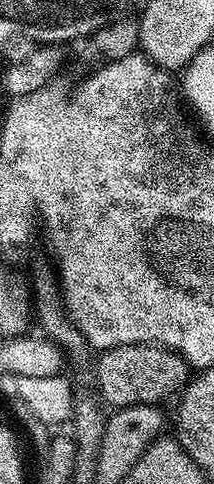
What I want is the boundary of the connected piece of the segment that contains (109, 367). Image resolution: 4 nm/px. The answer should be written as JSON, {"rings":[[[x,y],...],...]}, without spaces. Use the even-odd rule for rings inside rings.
{"rings":[[[153,343],[109,347],[97,357],[99,359],[96,391],[103,400],[106,398],[114,409],[145,403],[161,404],[161,399],[174,394],[177,396],[192,375],[190,364],[177,351],[169,351],[167,347],[159,347]]]}

